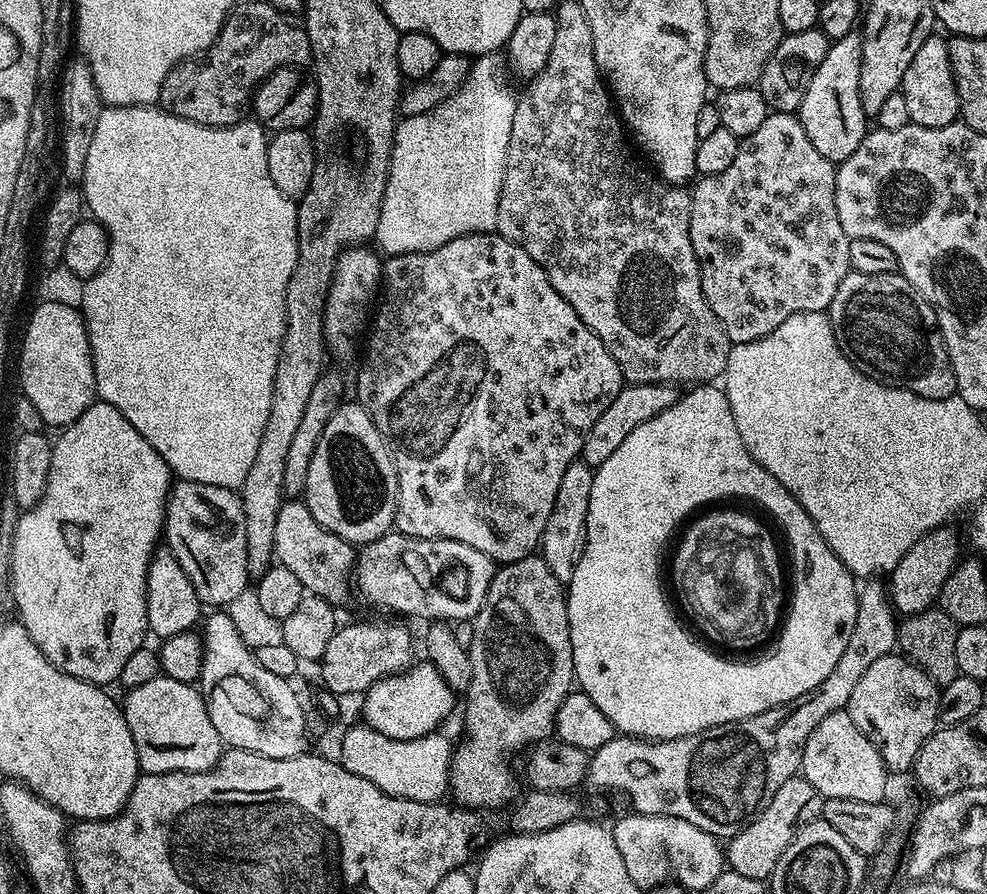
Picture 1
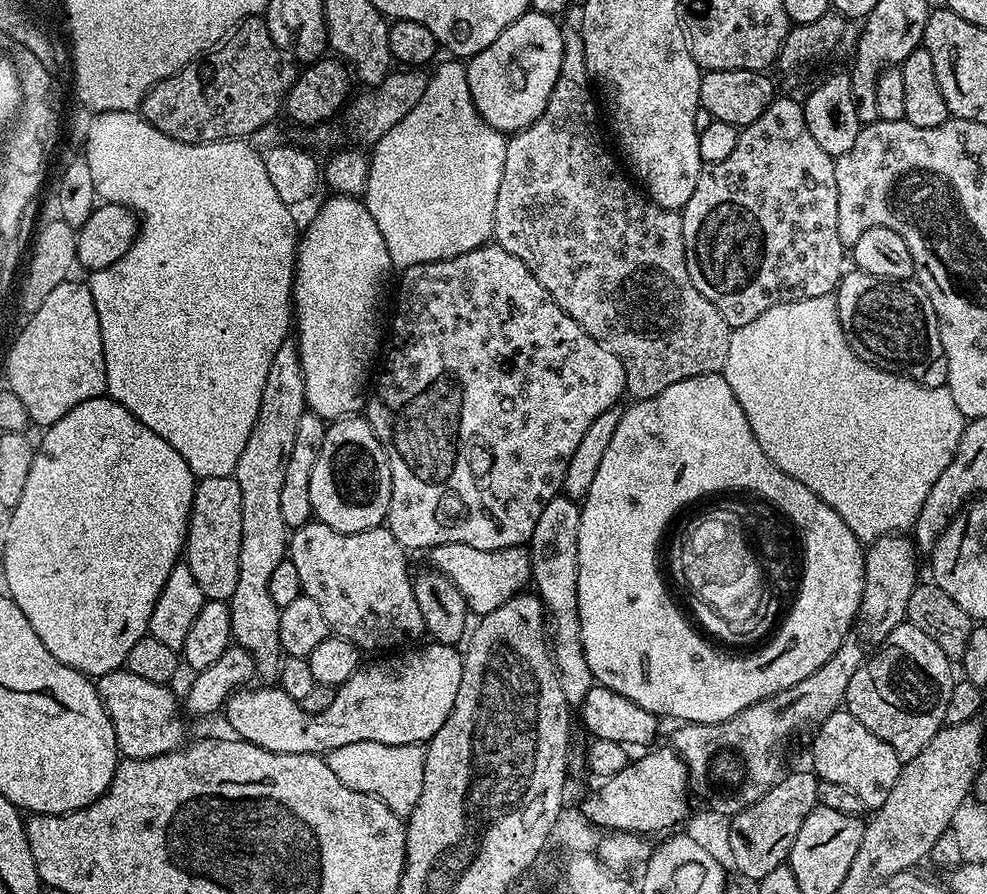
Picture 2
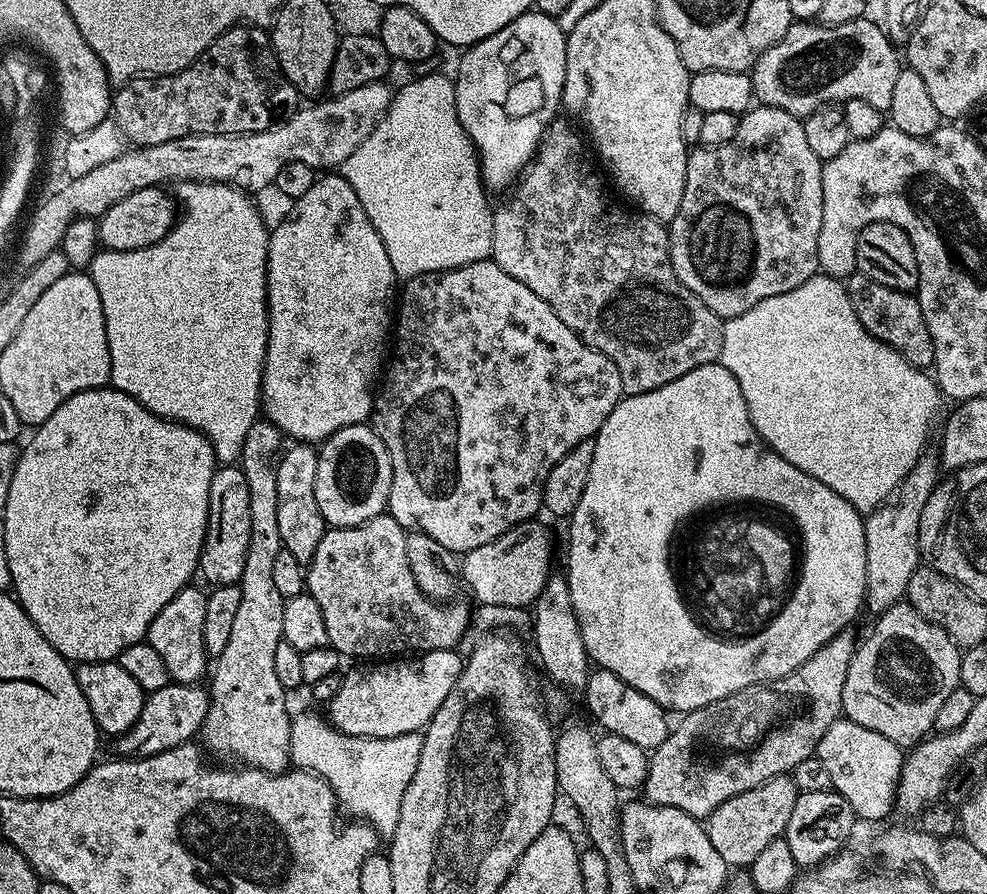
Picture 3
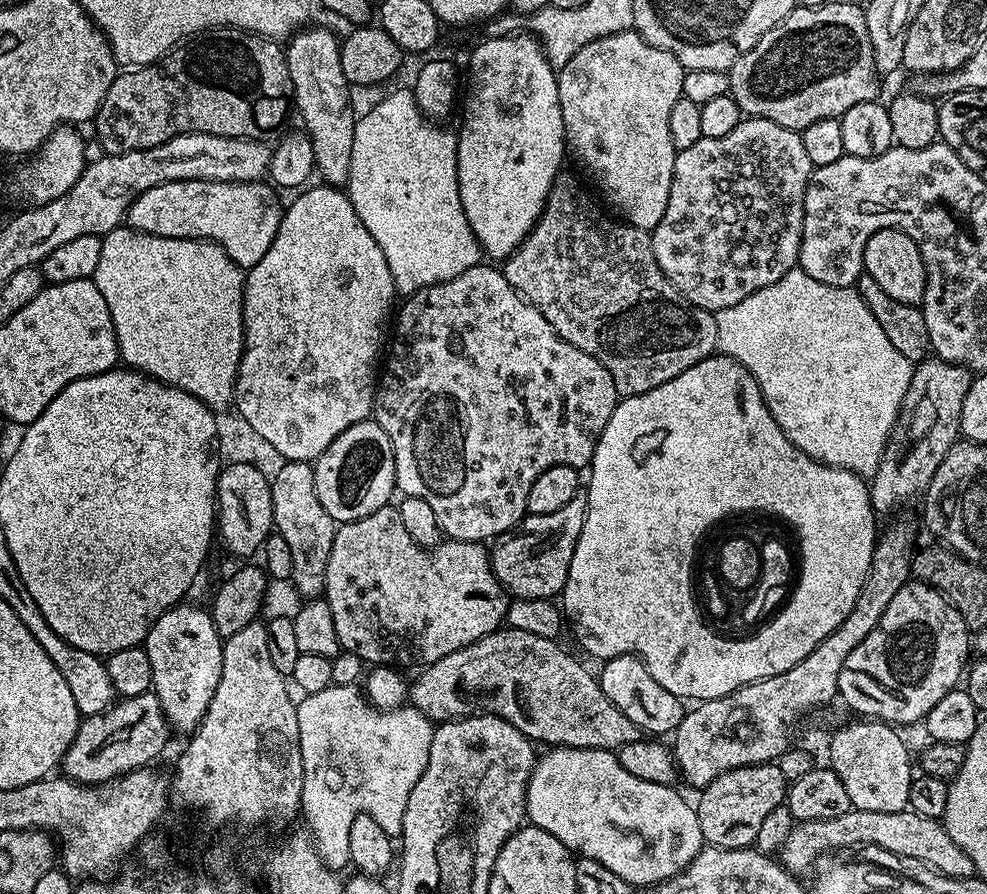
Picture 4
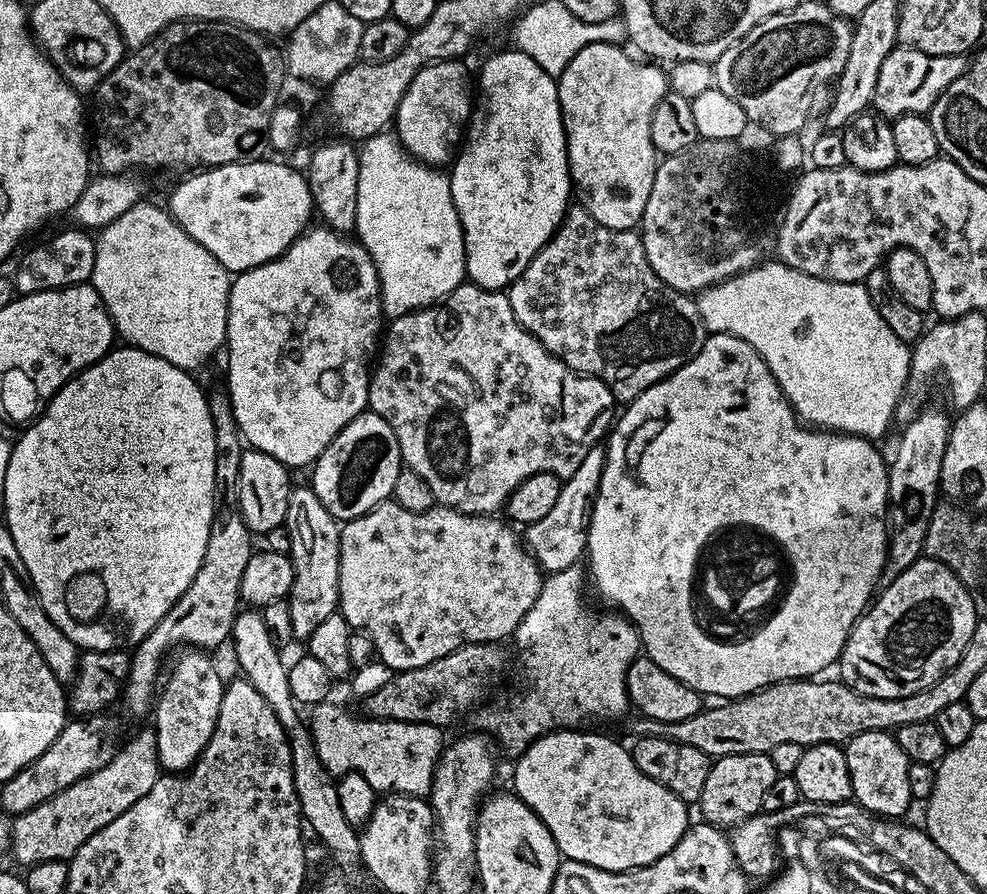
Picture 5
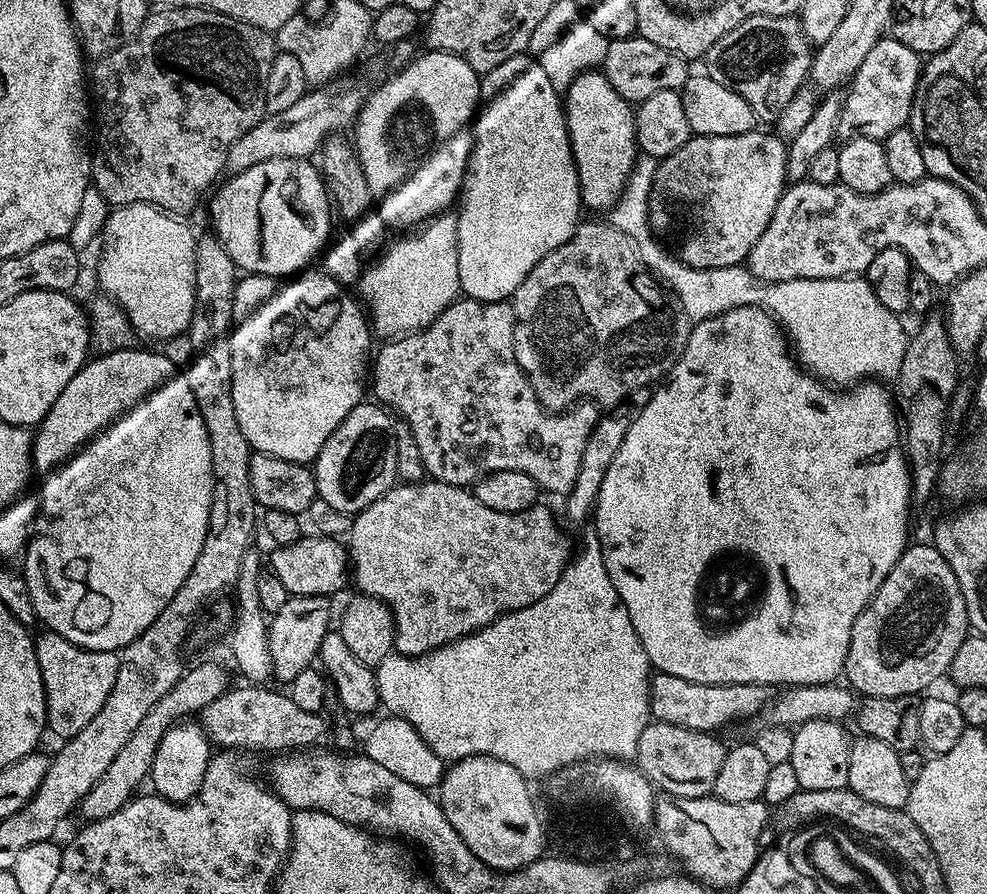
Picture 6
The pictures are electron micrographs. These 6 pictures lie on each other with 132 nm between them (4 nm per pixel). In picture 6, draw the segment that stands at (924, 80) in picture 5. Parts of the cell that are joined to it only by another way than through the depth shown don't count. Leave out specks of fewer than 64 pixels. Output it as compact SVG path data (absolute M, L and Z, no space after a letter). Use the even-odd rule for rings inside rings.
M881 38L874 50L866 54L862 66L858 66L847 85L848 96L843 97L839 135L844 138L865 136L883 142L895 128L905 127L916 97L916 87L920 84L921 71L921 53L910 50L910 46L902 46L897 40Z

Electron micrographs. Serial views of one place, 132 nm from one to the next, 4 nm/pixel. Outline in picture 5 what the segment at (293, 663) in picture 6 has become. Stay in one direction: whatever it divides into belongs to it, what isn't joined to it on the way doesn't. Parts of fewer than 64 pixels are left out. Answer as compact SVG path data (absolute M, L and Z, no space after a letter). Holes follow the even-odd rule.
M311 486L293 487L288 499L288 518L286 527L290 534L290 555L296 577L286 597L290 610L290 626L293 637L300 642L307 642L310 634L330 614L338 611L340 591L338 590L338 566L340 565L340 530L341 521L336 520L322 506L318 494Z

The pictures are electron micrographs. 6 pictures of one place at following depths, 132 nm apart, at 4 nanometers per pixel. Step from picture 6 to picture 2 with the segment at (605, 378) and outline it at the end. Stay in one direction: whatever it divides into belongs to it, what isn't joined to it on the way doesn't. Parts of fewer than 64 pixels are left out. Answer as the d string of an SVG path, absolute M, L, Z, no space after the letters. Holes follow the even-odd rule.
M565 27L563 34L564 45L562 46L562 64L558 70L558 82L554 82L554 90L550 94L550 102L546 102L546 110L542 110L540 117L530 126L526 126L521 132L511 133L507 137L506 162L502 166L498 202L494 202L492 235L495 243L499 244L502 250L514 254L514 258L518 258L528 267L530 274L534 274L534 278L538 278L540 285L548 291L550 298L554 298L554 302L558 302L558 306L566 310L566 314L570 314L570 318L574 318L574 322L578 322L578 326L582 326L582 330L586 330L586 334L590 334L590 338L594 338L598 346L606 346L610 354L614 354L623 362L627 395L629 397L632 395L633 401L654 398L654 394L662 394L662 390L666 390L666 386L674 386L674 382L682 382L686 378L694 378L711 372L723 373L726 366L726 354L730 351L733 329L729 328L726 318L716 309L714 302L702 298L702 294L698 294L698 286L690 282L690 270L686 270L680 212L672 212L648 199L647 195L630 179L629 173L614 155L610 144L608 149L608 144L604 141L604 132L600 129L600 112L596 109L596 100L592 97L591 86L588 85L590 73L586 66L586 50L582 46L582 38L575 27Z

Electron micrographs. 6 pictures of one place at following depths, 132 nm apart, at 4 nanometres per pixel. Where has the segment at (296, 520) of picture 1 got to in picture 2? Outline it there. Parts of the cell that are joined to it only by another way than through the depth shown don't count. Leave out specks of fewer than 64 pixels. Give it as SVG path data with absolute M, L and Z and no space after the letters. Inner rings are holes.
M309 522L291 533L286 556L298 569L303 595L318 602L329 629L365 653L376 652L379 648L396 650L401 646L411 645L416 642L411 640L425 635L422 610L418 610L418 602L412 589L413 577L410 572L408 576L408 560L404 557L407 556L406 549L386 526L361 532L339 532L325 524Z

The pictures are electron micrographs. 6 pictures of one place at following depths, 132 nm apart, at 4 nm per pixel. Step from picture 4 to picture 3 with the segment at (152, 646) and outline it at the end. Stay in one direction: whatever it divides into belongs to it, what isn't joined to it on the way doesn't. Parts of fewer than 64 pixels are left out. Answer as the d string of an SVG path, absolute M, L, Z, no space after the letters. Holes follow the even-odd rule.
M189 586L174 594L174 598L170 598L170 602L166 602L162 610L158 610L154 622L150 622L146 637L146 643L154 646L154 650L158 650L158 655L162 657L169 681L178 684L200 684L210 668L210 657L202 638L208 592L196 587Z

